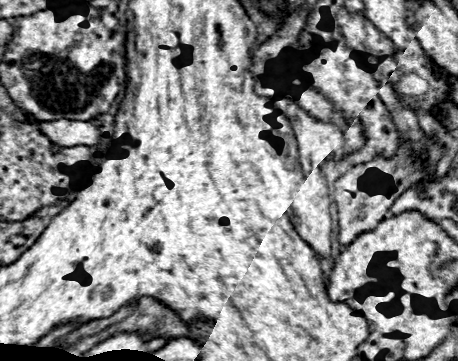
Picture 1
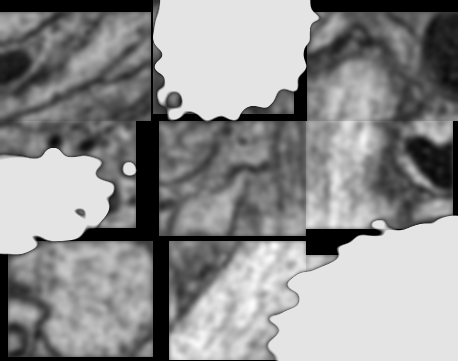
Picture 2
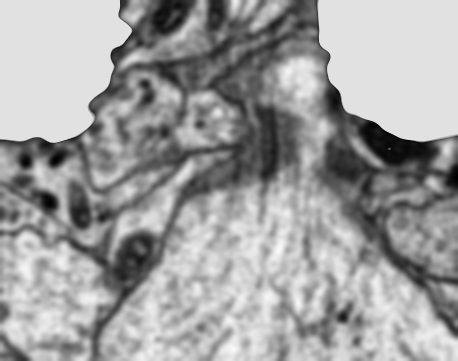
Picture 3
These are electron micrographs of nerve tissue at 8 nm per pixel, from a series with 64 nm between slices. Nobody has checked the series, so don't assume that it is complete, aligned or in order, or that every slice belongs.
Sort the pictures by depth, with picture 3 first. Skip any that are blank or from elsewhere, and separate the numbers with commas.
3, 2, 1

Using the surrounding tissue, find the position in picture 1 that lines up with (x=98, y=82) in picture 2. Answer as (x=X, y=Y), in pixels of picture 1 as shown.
(x=421, y=49)

